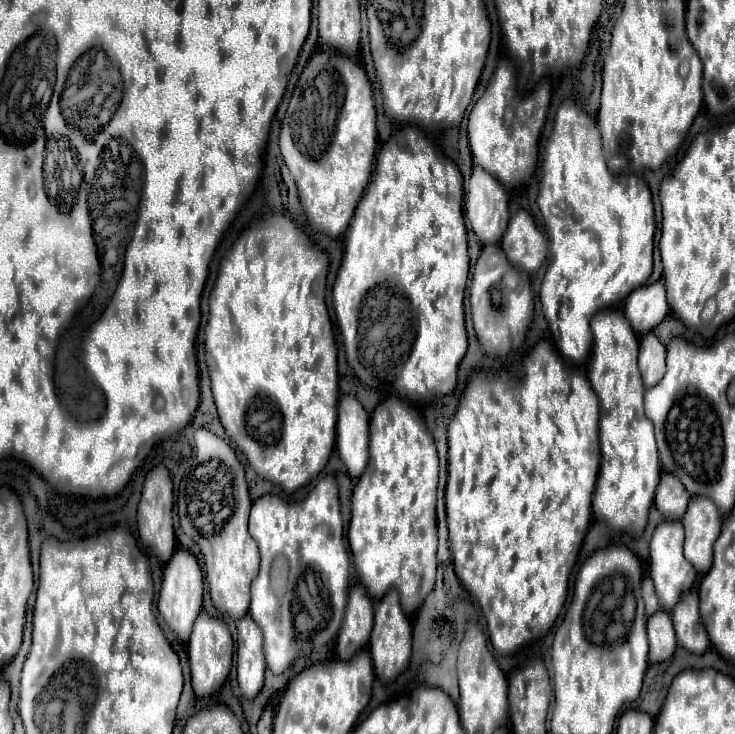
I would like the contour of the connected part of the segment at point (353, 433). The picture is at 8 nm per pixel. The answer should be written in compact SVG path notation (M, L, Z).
M343 394L337 418L337 452L351 478L359 478L359 474L363 474L363 466L367 466L367 426L369 414L363 404L353 394Z

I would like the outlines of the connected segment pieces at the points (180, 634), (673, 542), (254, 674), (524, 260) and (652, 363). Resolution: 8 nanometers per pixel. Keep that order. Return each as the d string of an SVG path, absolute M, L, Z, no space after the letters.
M179 548L171 556L171 560L167 562L165 572L163 572L163 584L161 584L161 592L159 592L159 604L157 604L159 614L163 616L167 626L177 634L177 638L185 642L191 634L193 622L195 622L201 606L203 606L203 574L199 568L199 560L189 550Z
M663 520L655 528L653 538L651 538L651 546L649 546L649 576L653 578L661 606L667 612L673 610L681 592L691 588L697 580L697 570L691 566L691 562L683 554L683 544L685 544L685 534L683 534L681 520Z
M245 614L237 624L237 682L247 700L253 700L263 688L265 650L263 634L255 620Z
M519 210L509 222L501 246L511 264L523 266L523 270L531 274L545 262L549 244L547 238L537 230L533 218L525 210Z
M645 334L641 336L641 348L639 348L639 370L643 376L643 384L649 390L663 378L665 370L665 346L657 340L657 336Z

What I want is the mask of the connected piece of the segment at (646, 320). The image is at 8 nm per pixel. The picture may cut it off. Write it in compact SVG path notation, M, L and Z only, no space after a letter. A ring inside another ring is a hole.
M663 280L635 288L623 304L623 312L637 334L651 332L669 312L667 286Z

